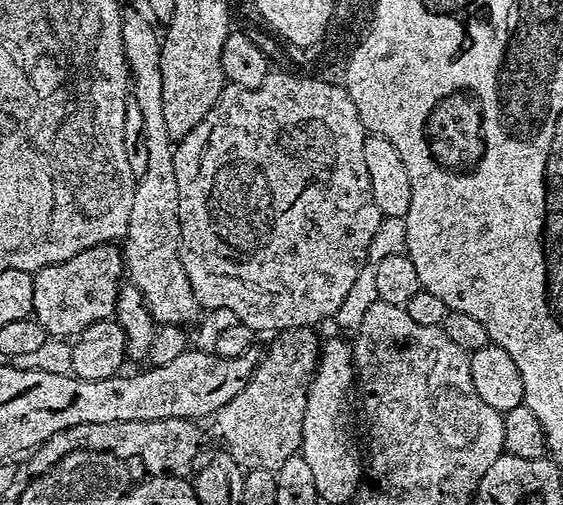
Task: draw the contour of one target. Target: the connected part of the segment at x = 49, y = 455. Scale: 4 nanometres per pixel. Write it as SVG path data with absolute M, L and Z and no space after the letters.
M167 418L166 420L114 420L110 424L74 424L74 428L66 428L50 440L43 442L35 451L38 461L53 466L62 460L62 456L70 456L70 452L110 452L125 460L140 458L142 465L152 476L184 476L192 465L197 465L196 457L200 454L200 445L204 438L200 435L199 425L190 418Z

